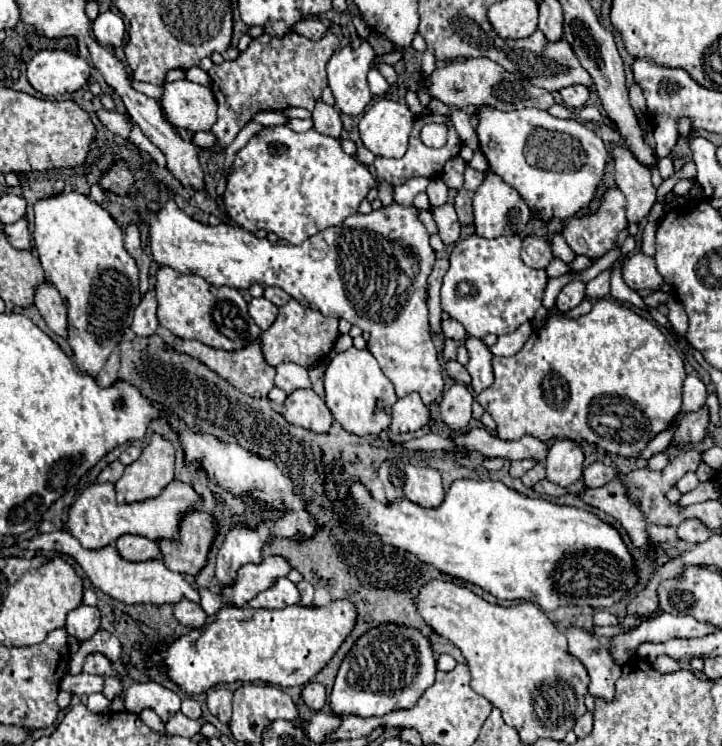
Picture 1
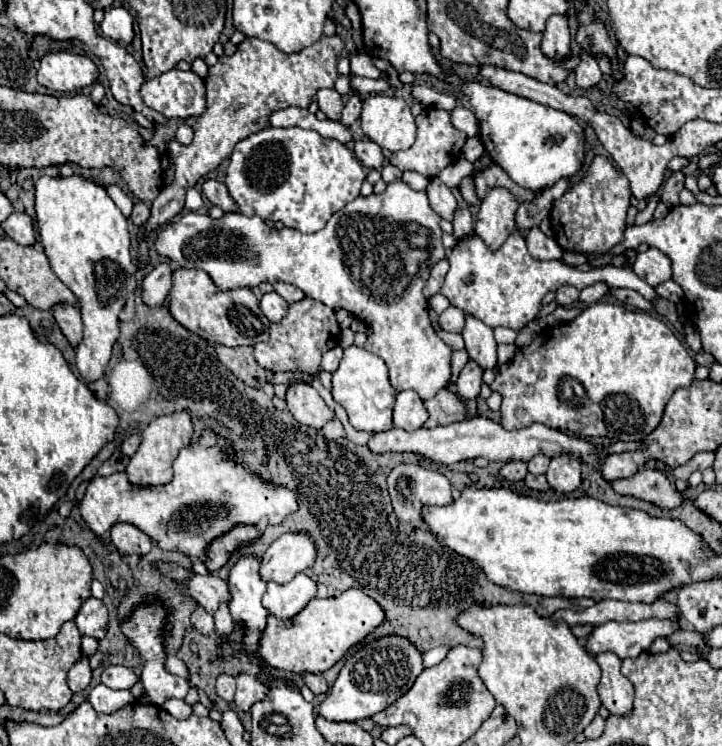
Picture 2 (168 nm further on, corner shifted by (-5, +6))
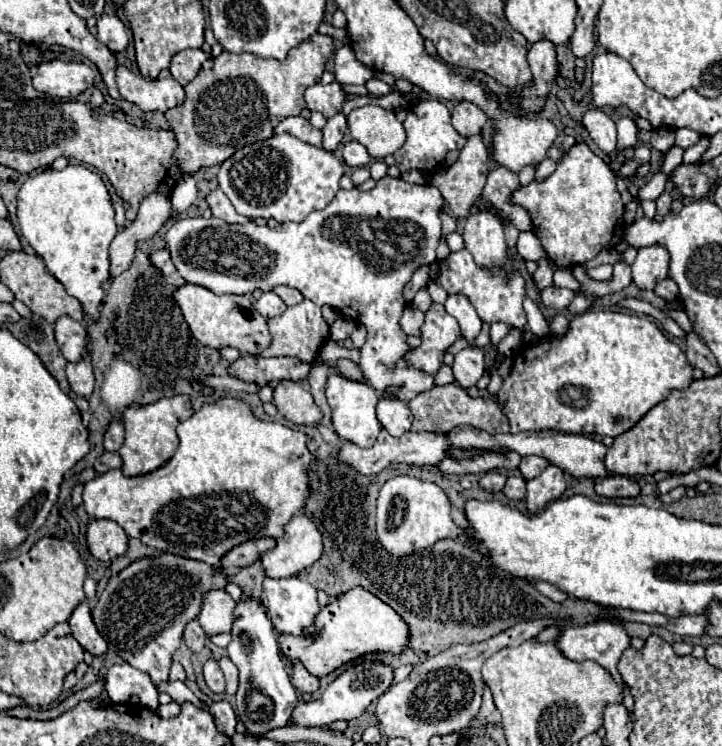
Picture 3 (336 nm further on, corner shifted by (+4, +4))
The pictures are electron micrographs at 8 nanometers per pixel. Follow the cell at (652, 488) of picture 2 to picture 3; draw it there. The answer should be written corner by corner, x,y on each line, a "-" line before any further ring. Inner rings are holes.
608,476
600,482
596,480
594,490
598,496
606,496
606,498
632,498
640,494
636,480
626,476

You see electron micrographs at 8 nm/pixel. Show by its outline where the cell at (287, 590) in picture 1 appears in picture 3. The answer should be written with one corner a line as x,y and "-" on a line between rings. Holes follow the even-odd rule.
296,576
278,580
266,578
264,596
272,624
280,634
314,636
312,632
306,632
310,626
314,626
320,612
314,586

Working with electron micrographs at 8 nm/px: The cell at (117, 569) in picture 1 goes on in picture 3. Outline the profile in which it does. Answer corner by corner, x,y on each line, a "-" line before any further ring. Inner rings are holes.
212,590
208,592
208,596
204,596
204,606
198,616
198,622
208,636
230,632
232,624
236,622
234,608
236,608
236,602
228,592

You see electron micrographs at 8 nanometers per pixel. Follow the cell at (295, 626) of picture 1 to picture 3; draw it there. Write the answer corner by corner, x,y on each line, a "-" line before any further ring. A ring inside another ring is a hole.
360,586
348,590
344,596
332,598
330,604
324,606
316,616
316,626
320,632
314,638
296,638
280,634
278,644
284,656
288,656
290,660
300,660
308,668
308,672
318,678
338,670
342,664
362,658
364,654
400,654
408,648
410,638
410,628
404,618
392,606
388,606
378,596

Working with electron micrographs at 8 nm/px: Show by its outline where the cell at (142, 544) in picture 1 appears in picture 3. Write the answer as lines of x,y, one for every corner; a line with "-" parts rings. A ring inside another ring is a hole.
92,520
86,530
86,544
94,558
110,562
126,552
128,536
114,520

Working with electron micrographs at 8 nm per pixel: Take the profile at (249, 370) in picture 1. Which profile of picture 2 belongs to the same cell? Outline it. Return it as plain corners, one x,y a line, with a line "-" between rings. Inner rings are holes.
215,346
217,358
239,378
251,388
265,388
273,380
273,372
267,368
261,368
255,358
253,358
253,348
251,346
237,346
237,348
227,348
227,346

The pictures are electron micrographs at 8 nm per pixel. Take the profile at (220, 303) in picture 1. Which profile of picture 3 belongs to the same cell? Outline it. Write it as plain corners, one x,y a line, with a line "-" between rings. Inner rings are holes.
184,284
176,290
174,298
182,308
182,314
190,326
192,336
208,348
230,346
236,348
240,354
260,354
272,342
266,320
260,316
260,312
252,306
250,298
246,296
238,296
238,294
218,296
204,286

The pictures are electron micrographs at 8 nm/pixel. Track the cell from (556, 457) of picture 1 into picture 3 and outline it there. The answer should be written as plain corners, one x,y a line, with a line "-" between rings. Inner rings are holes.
550,464
538,478
526,482
526,508
528,514
536,514
546,508
548,502
558,500
566,490
564,472

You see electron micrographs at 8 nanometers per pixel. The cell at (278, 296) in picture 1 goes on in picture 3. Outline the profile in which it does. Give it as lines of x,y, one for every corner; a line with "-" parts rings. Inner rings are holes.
278,286
274,292
286,302
286,306
294,306
304,300
304,296
296,288
290,288
290,286

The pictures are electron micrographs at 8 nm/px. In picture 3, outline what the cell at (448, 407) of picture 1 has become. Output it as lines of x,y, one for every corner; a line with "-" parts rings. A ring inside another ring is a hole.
464,348
454,356
452,370
456,376
456,384
460,384
462,388
474,386
484,374
484,368
486,368
486,362
484,362
482,348

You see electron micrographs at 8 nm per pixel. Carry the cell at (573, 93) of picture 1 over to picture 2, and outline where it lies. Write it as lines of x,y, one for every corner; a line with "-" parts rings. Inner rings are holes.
583,52
581,54
581,64
575,70
575,84
583,90
591,90
599,84
599,80
601,80
601,70
599,70
597,60

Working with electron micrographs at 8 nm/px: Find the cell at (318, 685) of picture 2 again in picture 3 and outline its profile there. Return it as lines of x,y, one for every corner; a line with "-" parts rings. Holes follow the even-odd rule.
294,662
294,668
292,668
292,684
296,690
300,692
310,692
314,694
318,690
318,678
312,676
302,662

